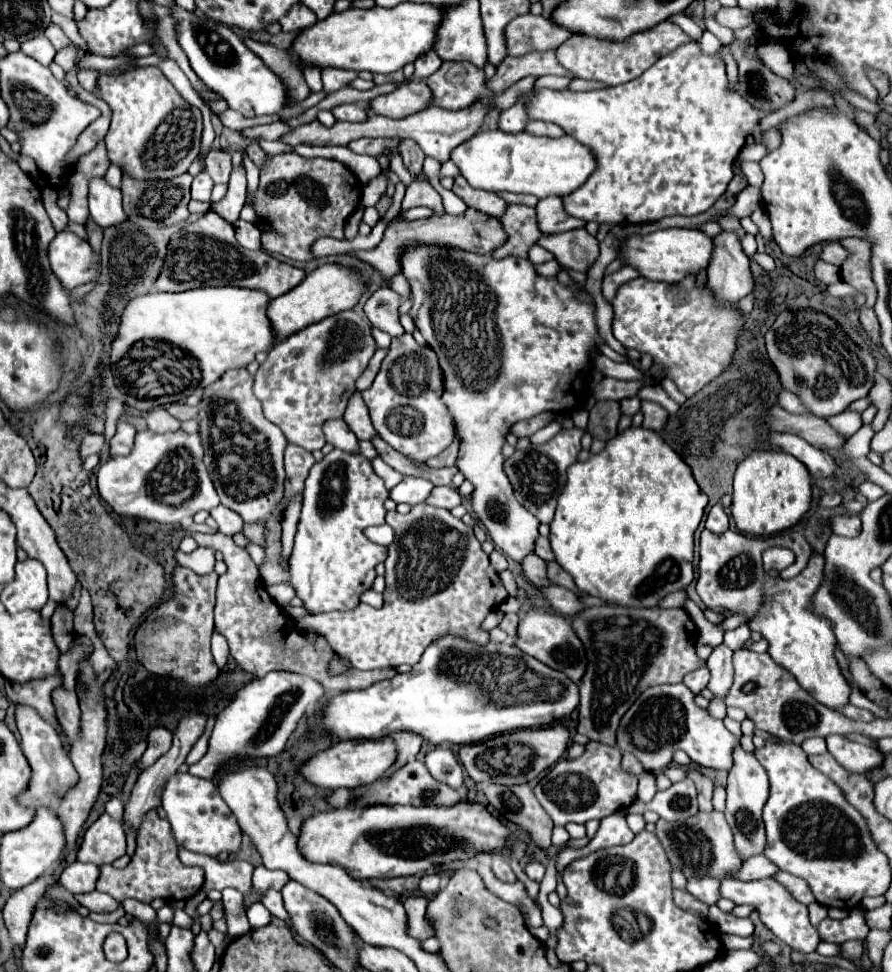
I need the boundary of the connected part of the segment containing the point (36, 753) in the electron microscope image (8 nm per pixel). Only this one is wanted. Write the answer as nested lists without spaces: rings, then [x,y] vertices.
[[[16,705],[16,725],[20,731],[22,751],[30,763],[30,769],[32,769],[32,777],[30,777],[26,789],[16,795],[16,801],[20,805],[32,807],[32,809],[36,809],[36,807],[48,807],[50,809],[54,797],[62,799],[72,787],[76,787],[78,773],[74,769],[68,753],[64,751],[60,737],[52,729],[52,725],[46,723],[32,707]]]

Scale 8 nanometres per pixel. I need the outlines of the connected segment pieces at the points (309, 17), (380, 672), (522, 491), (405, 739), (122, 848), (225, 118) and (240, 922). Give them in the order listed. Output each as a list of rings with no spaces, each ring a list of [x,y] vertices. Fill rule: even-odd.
[[[298,3],[296,7],[290,9],[288,17],[284,17],[284,21],[280,21],[282,31],[300,31],[306,27],[312,27],[316,23],[316,15],[302,3]]]
[[[196,533],[194,539],[198,545],[206,545],[212,549],[218,549],[224,555],[224,563],[228,571],[218,577],[218,591],[216,591],[216,629],[226,637],[230,655],[236,659],[236,663],[252,673],[254,677],[264,677],[270,671],[288,671],[288,673],[300,673],[308,675],[316,681],[320,681],[326,689],[326,693],[342,693],[350,689],[364,689],[376,681],[390,679],[396,675],[394,669],[382,667],[374,671],[360,671],[360,669],[346,669],[342,675],[330,675],[330,663],[338,661],[340,655],[334,653],[330,643],[326,641],[324,635],[318,635],[314,641],[302,633],[294,621],[278,607],[272,597],[268,595],[266,587],[260,583],[258,577],[258,567],[248,555],[246,549],[240,549],[232,537],[224,533],[214,533],[214,535],[202,535]]]
[[[580,427],[562,429],[548,443],[530,445],[526,451],[514,451],[514,455],[504,461],[504,471],[512,483],[514,497],[518,499],[520,505],[524,505],[530,513],[534,513],[542,523],[550,523],[554,519],[556,497],[566,485],[566,469],[576,461],[582,435],[584,435],[584,429]]]
[[[394,733],[392,739],[396,743],[398,757],[396,757],[394,765],[386,771],[386,777],[392,775],[392,773],[396,773],[398,769],[402,769],[410,761],[410,757],[416,757],[416,753],[420,751],[420,745],[422,745],[422,739],[416,737],[414,733]]]
[[[102,813],[96,823],[92,823],[84,835],[78,851],[78,861],[104,865],[126,853],[126,837],[122,823]]]
[[[228,109],[222,117],[220,117],[220,121],[226,125],[226,127],[230,127],[230,129],[248,129],[248,127],[254,127],[254,125],[262,125],[262,123],[272,123],[272,121],[276,121],[278,117],[254,117],[254,119],[246,119],[246,117],[242,117],[240,113],[236,113],[236,111],[232,111],[232,109]]]
[[[234,889],[222,891],[222,903],[224,903],[224,921],[228,925],[228,935],[232,939],[244,935],[250,931],[250,923],[244,909],[244,895],[240,895]]]

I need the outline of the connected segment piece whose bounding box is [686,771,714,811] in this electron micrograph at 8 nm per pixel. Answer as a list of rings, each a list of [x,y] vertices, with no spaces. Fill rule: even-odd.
[[[686,771],[686,777],[694,781],[696,791],[698,791],[698,805],[702,811],[712,811],[712,781],[710,777],[702,775],[700,771]]]

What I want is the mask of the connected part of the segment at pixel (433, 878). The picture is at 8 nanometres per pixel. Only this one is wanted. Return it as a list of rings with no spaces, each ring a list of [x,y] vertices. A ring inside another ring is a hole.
[[[426,873],[420,877],[420,891],[426,895],[432,895],[440,889],[440,877],[436,873]]]

